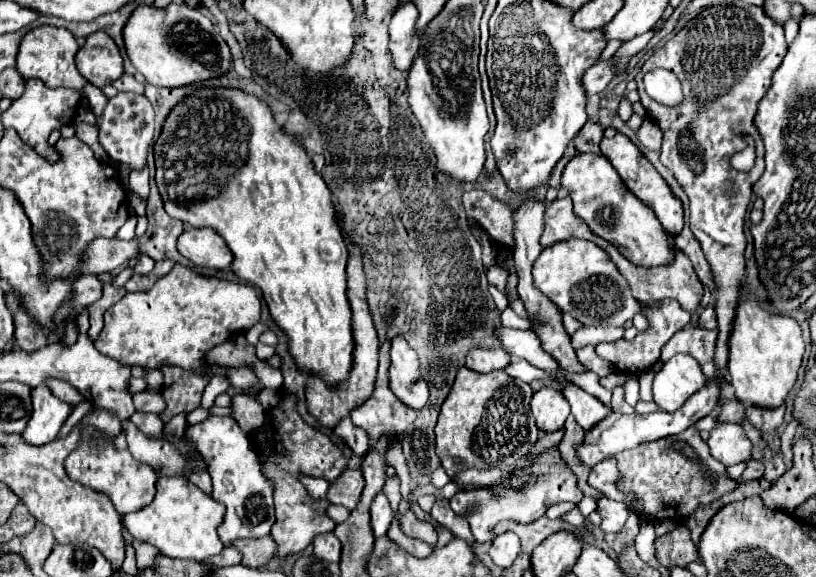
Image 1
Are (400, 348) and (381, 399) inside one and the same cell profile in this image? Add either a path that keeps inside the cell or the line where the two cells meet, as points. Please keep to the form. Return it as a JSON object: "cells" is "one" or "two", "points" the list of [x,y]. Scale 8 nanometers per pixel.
{"cells":"two","points":[[391,341],[390,390],[402,404],[405,404],[405,407],[417,411]]}

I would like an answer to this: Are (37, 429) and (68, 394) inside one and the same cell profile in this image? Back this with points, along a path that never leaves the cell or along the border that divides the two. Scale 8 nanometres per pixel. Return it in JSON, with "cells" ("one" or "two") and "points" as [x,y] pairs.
{"cells":"two","points":[[45,383],[50,392],[59,399],[62,399],[66,404],[69,404],[71,409]]}

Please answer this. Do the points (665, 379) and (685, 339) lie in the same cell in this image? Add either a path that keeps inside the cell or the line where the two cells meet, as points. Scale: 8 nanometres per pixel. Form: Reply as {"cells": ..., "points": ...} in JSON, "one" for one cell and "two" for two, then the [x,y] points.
{"cells":"two","points":[[663,363],[668,362],[676,354],[689,354],[698,361],[702,372],[706,375],[707,381]]}

